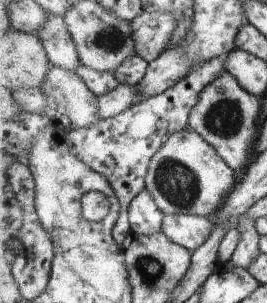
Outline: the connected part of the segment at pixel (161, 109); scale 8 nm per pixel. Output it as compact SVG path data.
M221 55L204 61L200 68L192 70L177 84L170 86L166 92L146 98L117 118L98 121L90 128L68 131L62 138L66 147L70 148L70 152L78 156L78 160L82 160L94 172L100 172L102 176L106 176L106 180L114 186L114 192L122 204L118 222L113 230L113 238L118 245L124 244L124 240L132 232L129 218L130 206L137 199L138 194L147 187L146 174L150 170L154 156L166 146L172 136L190 128L190 114L197 107L202 90L208 84L214 83L214 80L218 80L222 72L228 71L226 57Z

